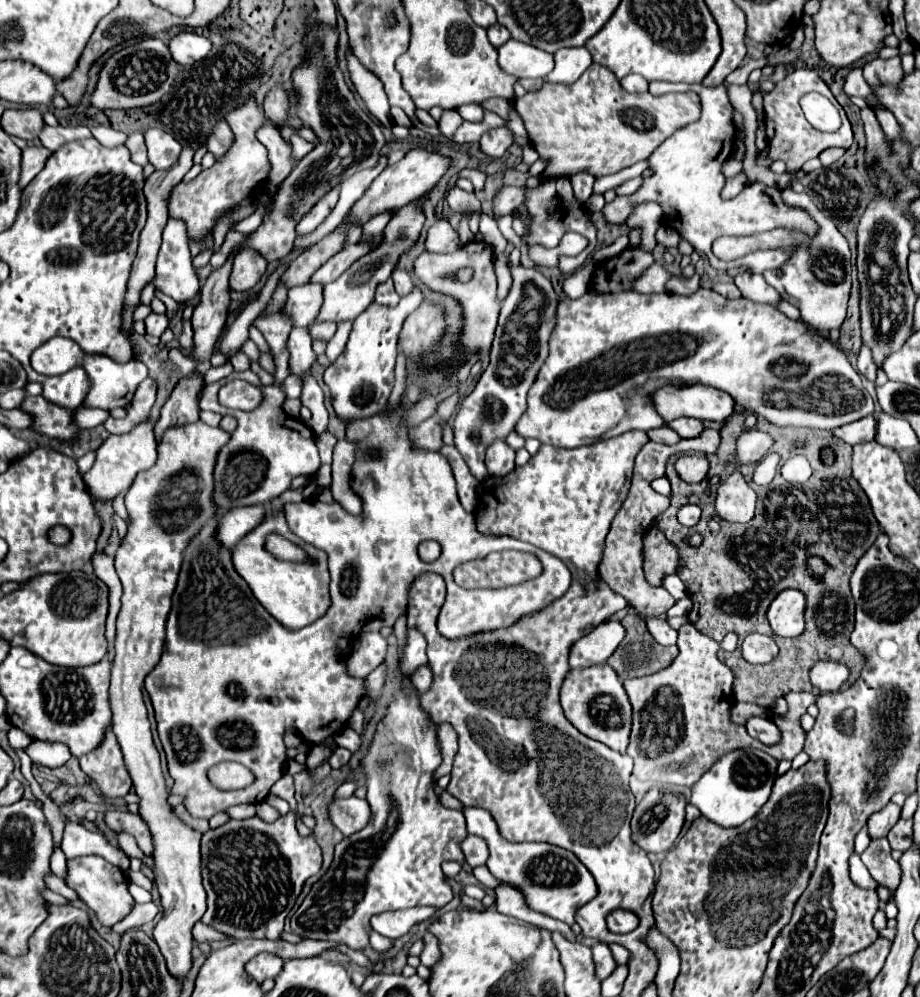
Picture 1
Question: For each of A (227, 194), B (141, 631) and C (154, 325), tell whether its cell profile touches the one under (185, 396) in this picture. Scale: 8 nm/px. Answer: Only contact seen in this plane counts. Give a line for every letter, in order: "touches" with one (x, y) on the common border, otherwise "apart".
A: apart
B: touches (176, 426)
C: apart

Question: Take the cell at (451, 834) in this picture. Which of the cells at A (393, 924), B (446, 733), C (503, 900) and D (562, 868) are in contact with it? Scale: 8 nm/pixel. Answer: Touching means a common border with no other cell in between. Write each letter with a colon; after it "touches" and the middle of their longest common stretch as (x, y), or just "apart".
A: touches (400, 909)
B: touches (440, 755)
C: apart
D: touches (465, 822)

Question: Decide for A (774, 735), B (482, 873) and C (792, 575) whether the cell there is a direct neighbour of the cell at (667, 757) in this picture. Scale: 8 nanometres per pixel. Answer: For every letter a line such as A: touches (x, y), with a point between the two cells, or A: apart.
A: touches (760, 740)
B: apart
C: touches (730, 669)

